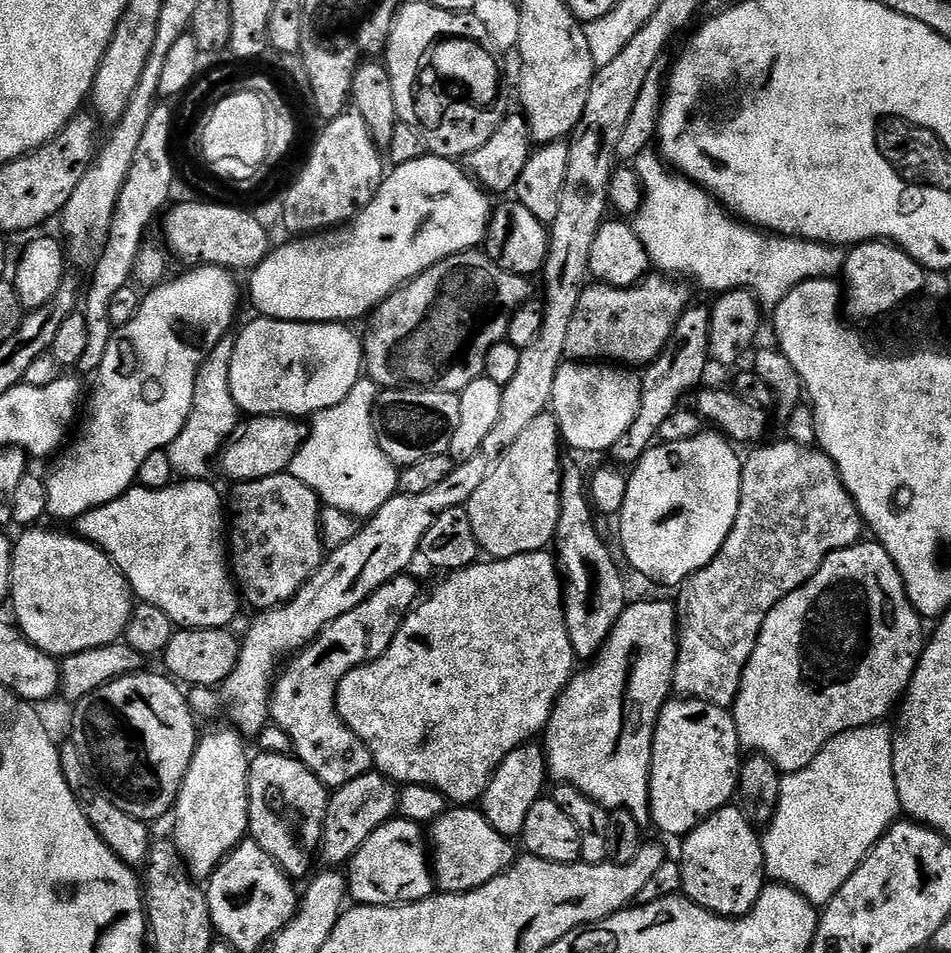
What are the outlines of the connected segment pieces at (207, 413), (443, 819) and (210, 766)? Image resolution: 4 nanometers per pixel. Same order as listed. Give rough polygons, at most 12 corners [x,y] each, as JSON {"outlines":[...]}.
{"outlines":[[[225,353],[196,372],[194,406],[166,450],[173,473],[205,479],[241,419]],[[476,806],[427,829],[435,887],[469,892],[517,859]],[[199,737],[174,841],[207,881],[249,835],[245,737]]]}

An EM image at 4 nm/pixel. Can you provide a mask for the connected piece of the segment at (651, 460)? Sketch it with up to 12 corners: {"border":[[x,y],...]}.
{"border":[[719,431],[657,443],[618,514],[638,575],[679,586],[738,518]]}

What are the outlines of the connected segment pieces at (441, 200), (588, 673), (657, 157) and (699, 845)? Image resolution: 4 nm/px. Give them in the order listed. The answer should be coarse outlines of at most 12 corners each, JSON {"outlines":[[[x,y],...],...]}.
{"outlines":[[[455,159],[397,164],[347,224],[251,269],[261,317],[363,321],[483,245]],[[629,603],[542,733],[553,781],[649,823],[676,605]],[[659,151],[634,227],[657,273],[774,310],[843,247],[741,222]],[[739,807],[703,820],[678,855],[683,895],[752,911],[764,845]]]}

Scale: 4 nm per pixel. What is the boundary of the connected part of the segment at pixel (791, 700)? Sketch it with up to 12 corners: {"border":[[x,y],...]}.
{"border":[[881,544],[766,614],[730,709],[781,773],[887,721],[924,650]]}

